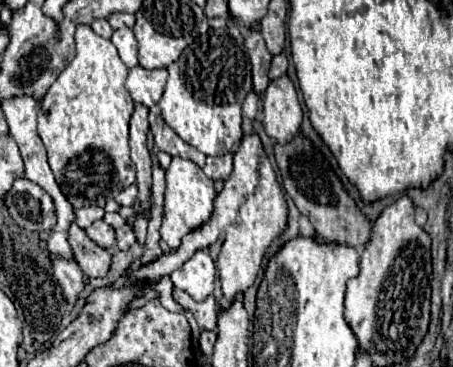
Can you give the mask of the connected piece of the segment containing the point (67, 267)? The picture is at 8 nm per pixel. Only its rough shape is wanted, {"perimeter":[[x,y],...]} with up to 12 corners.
{"perimeter":[[56,259],[54,277],[74,305],[84,289],[84,273],[74,261]]}

